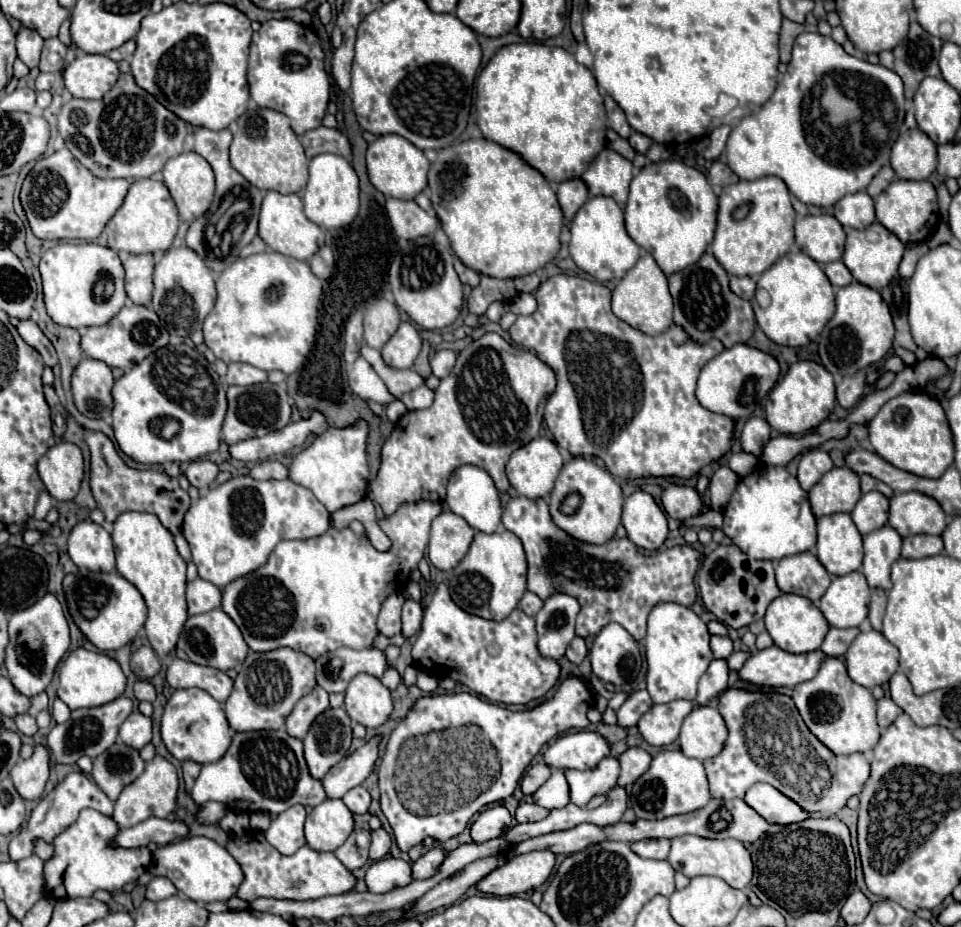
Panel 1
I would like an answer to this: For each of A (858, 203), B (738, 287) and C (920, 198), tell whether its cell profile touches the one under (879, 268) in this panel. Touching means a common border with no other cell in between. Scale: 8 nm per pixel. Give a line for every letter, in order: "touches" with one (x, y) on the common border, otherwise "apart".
A: touches (861, 228)
B: apart
C: touches (890, 231)

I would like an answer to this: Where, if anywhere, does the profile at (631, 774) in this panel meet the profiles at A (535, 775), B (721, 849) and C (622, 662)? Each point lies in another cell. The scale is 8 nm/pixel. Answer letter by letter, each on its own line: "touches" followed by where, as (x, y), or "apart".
A: apart
B: apart
C: apart

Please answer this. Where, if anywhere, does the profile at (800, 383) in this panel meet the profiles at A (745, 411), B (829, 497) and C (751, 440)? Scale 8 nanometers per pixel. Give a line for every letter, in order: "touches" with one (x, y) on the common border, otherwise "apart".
A: touches (771, 391)
B: apart
C: touches (767, 422)

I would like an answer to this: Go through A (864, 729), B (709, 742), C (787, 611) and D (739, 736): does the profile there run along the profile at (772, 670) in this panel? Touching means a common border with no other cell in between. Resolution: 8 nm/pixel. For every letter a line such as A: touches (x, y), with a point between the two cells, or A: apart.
A: touches (810, 678)
B: apart
C: touches (794, 653)
D: touches (774, 688)

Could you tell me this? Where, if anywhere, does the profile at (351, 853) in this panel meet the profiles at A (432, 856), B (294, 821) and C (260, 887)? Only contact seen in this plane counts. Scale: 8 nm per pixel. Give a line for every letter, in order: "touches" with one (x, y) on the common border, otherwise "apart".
A: apart
B: apart
C: touches (341, 862)

